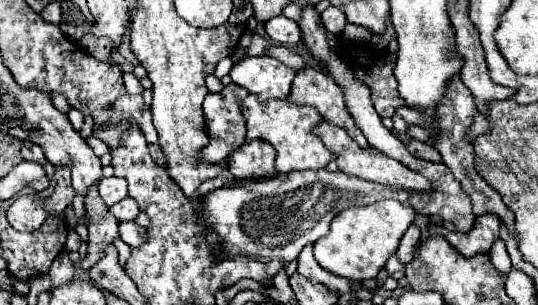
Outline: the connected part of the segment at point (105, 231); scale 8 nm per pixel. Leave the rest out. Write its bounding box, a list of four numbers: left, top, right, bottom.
[81,185,119,269]

